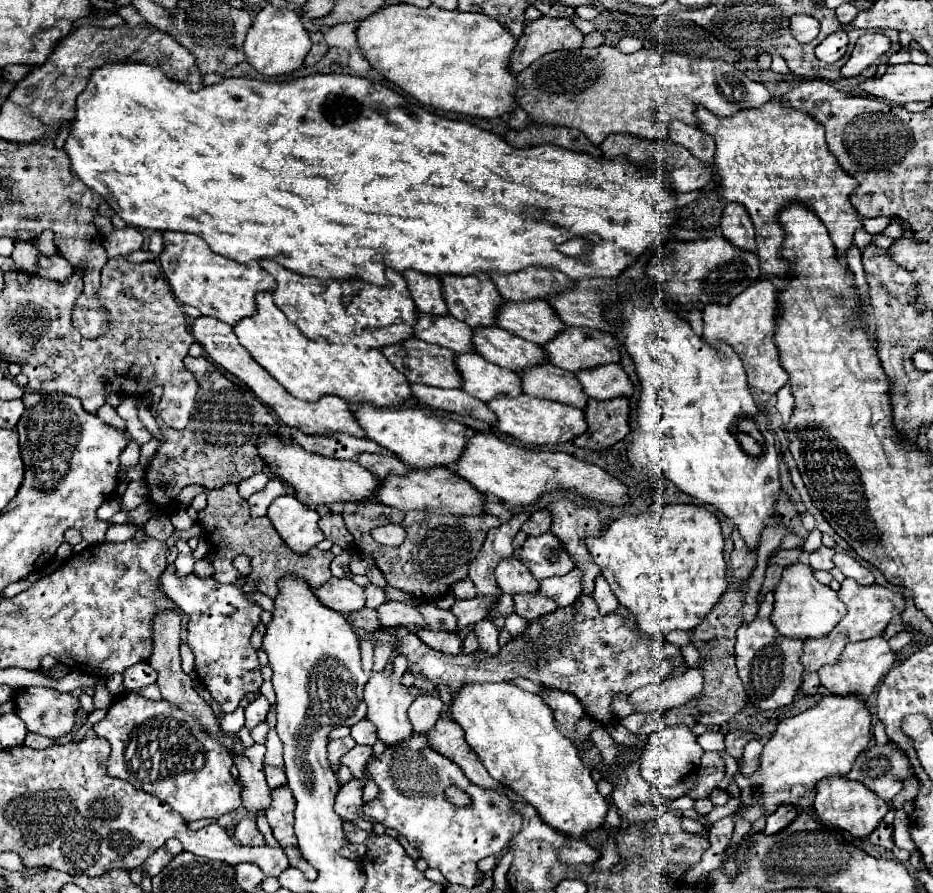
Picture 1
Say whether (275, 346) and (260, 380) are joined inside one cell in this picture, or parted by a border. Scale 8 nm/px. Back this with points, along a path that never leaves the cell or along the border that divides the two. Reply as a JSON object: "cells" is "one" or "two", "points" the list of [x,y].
{"cells":"two","points":[[233,327],[234,334],[238,337],[240,344],[270,376],[273,376],[292,396],[306,402],[311,402]]}

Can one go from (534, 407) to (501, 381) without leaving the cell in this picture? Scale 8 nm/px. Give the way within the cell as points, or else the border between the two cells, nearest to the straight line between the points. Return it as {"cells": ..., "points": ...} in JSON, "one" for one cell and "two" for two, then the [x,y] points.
{"cells":"two","points":[[488,403],[489,401],[495,400],[499,397],[513,398],[523,393]]}

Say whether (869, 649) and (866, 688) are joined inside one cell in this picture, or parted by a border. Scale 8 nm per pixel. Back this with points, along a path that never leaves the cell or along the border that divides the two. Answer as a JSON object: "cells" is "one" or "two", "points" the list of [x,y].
{"cells":"one","points":[[876,669]]}

